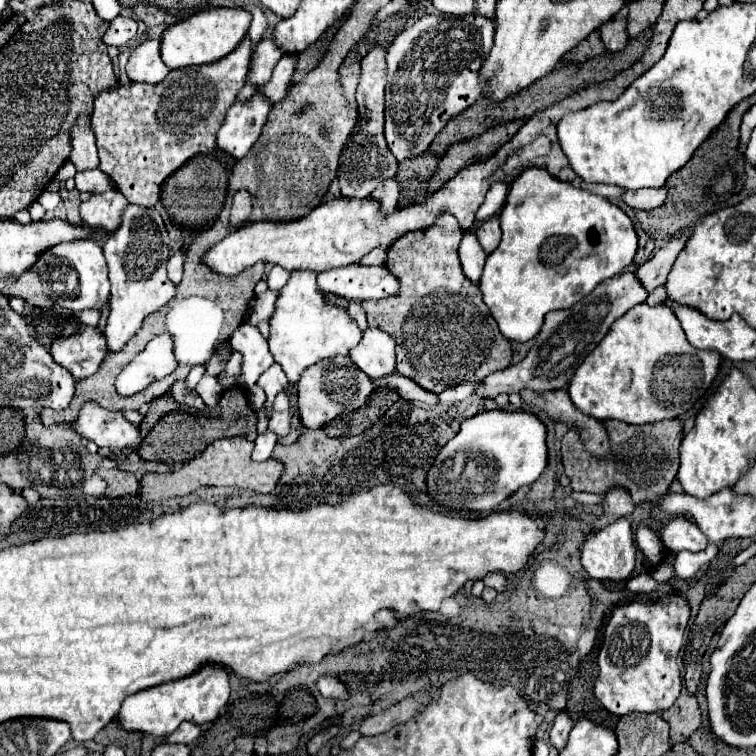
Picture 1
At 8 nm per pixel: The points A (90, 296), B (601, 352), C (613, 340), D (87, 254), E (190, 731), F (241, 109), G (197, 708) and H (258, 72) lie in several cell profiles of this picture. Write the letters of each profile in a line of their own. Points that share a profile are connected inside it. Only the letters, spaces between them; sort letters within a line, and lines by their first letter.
A D
B C
E
F
G
H

